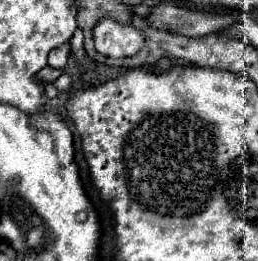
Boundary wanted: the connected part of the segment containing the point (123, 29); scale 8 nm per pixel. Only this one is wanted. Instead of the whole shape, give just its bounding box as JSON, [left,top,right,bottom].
[93,18,145,58]

